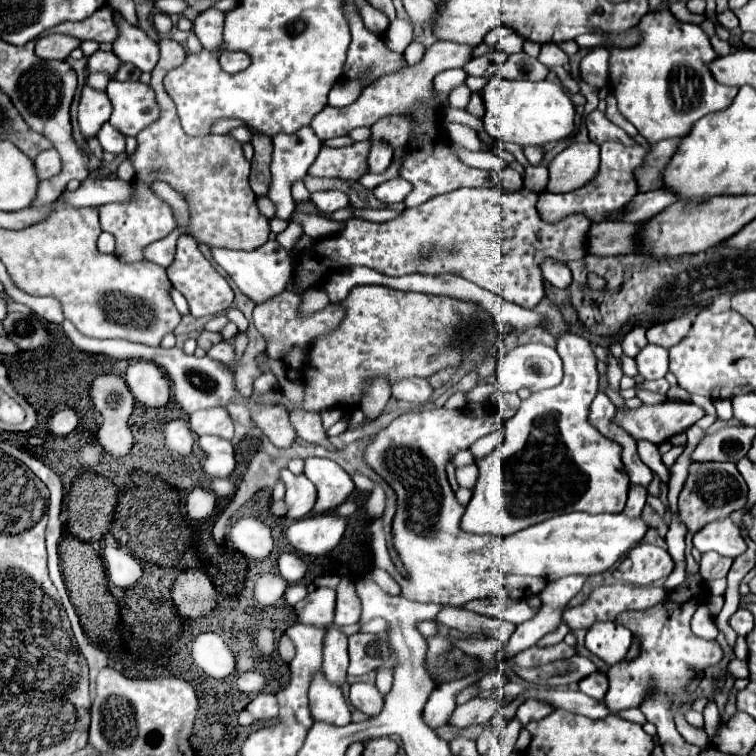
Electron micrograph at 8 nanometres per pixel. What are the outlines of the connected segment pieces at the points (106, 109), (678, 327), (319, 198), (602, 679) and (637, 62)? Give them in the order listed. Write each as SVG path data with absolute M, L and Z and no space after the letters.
M90 85L82 87L80 93L80 105L78 105L78 123L84 133L84 137L94 137L98 133L98 127L110 119L110 99L104 91L92 89Z
M684 315L680 319L672 319L668 323L658 323L658 325L650 327L650 331L646 331L646 339L648 339L648 343L670 349L688 335L690 327L692 327L692 321L690 321L690 317Z
M318 191L318 193L310 195L310 199L324 213L334 213L336 209L350 205L348 195L342 193L342 191Z
M594 671L592 675L584 677L580 683L578 683L578 689L582 693L586 693L588 697L592 699L602 699L606 695L606 687L608 687L608 679L606 675L602 675L600 671Z
M650 11L640 19L636 29L640 31L640 39L638 39L638 43L630 45L630 47L620 47L612 41L612 37L614 37L612 33L606 35L606 49L610 51L608 71L610 71L610 89L612 89L614 97L618 99L620 113L640 131L640 135L644 135L648 139L648 143L682 137L690 131L694 121L698 121L700 117L704 117L708 113L720 111L732 103L738 89L720 85L712 77L708 63L712 59L716 59L718 55L716 55L714 47L710 45L706 31L700 25L682 23L670 11Z

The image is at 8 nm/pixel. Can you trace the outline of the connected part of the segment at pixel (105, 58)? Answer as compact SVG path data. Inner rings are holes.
M96 51L88 57L90 71L114 71L118 67L118 57L112 51Z

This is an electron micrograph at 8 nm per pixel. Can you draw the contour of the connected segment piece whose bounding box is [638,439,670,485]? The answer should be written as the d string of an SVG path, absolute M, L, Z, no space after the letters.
M640 439L638 441L638 453L642 457L642 461L660 477L660 481L664 485L668 485L668 479L670 479L670 473L668 473L668 467L662 463L662 455L658 451L658 445L646 441L646 439Z

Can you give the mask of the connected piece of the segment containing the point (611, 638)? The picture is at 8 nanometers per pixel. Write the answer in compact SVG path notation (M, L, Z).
M594 623L586 633L586 647L604 663L614 665L624 659L632 633L620 623Z

